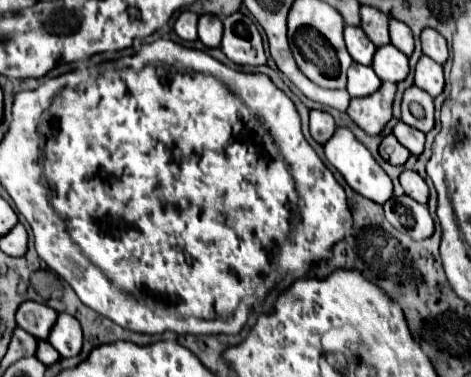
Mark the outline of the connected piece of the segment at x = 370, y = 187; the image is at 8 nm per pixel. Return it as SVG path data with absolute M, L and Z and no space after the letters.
M336 127L334 135L326 141L324 145L324 153L326 159L344 175L346 183L360 195L376 201L376 203L384 203L392 197L392 181L386 175L386 171L374 161L374 157L370 155L370 151L356 139L356 135L346 129L346 127Z

